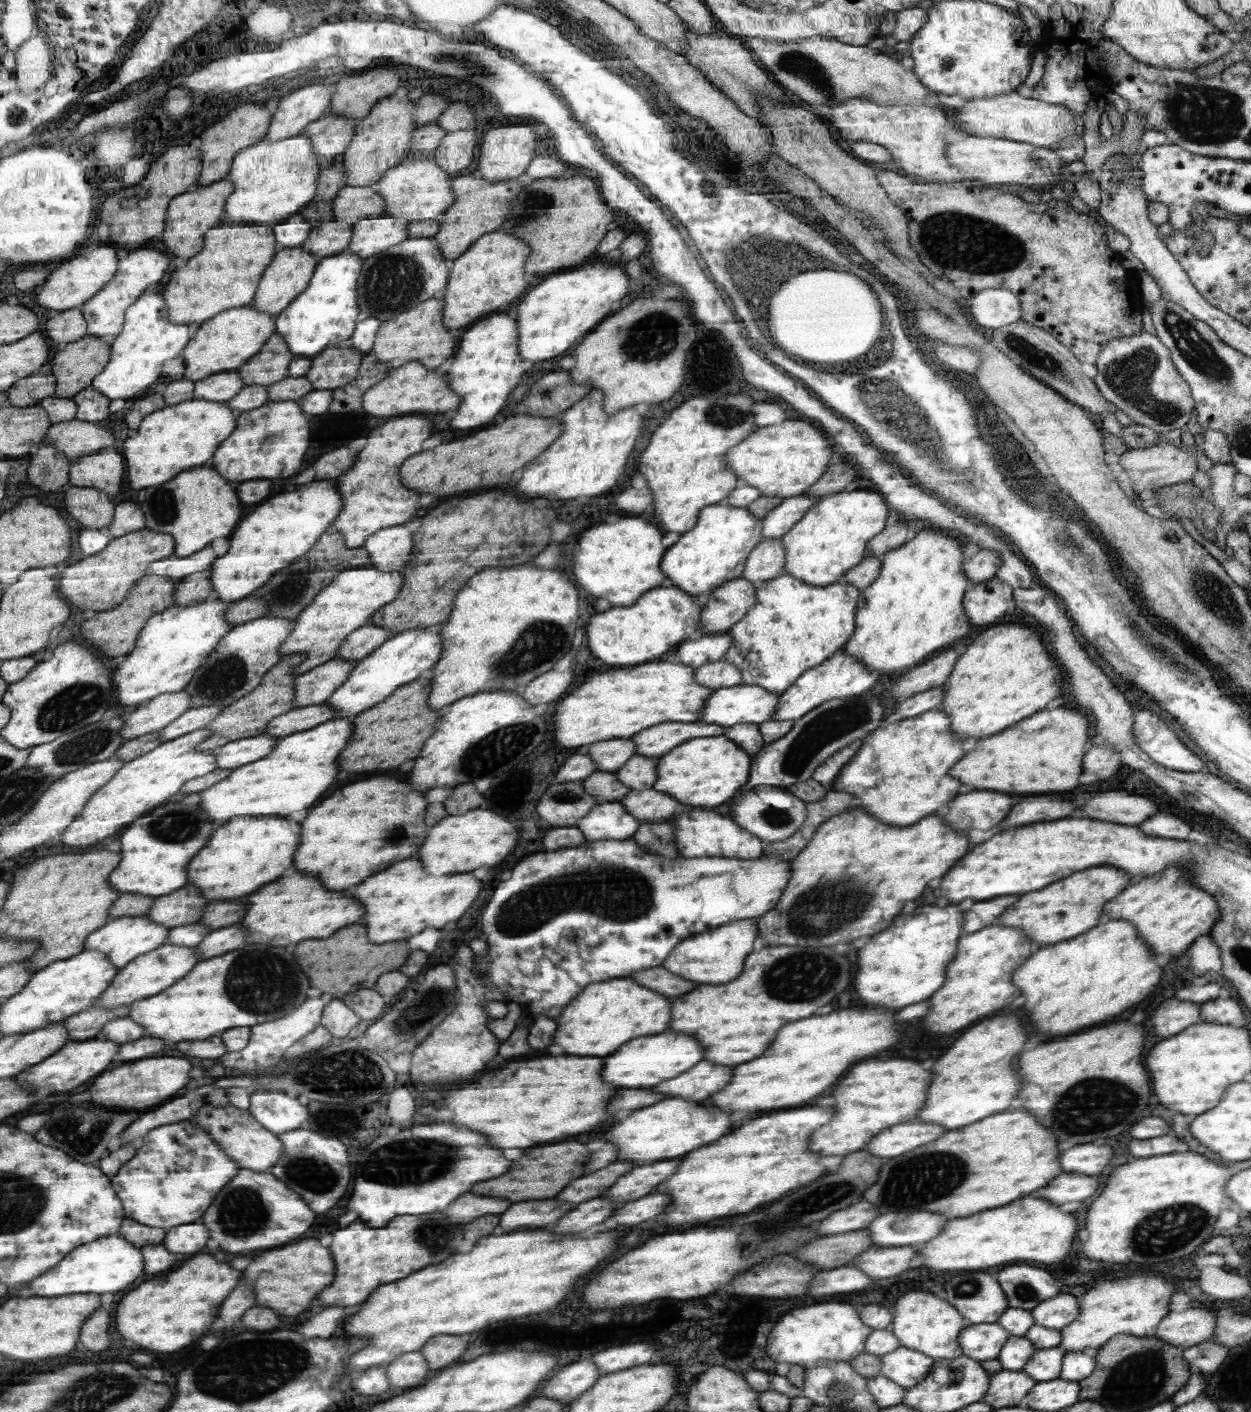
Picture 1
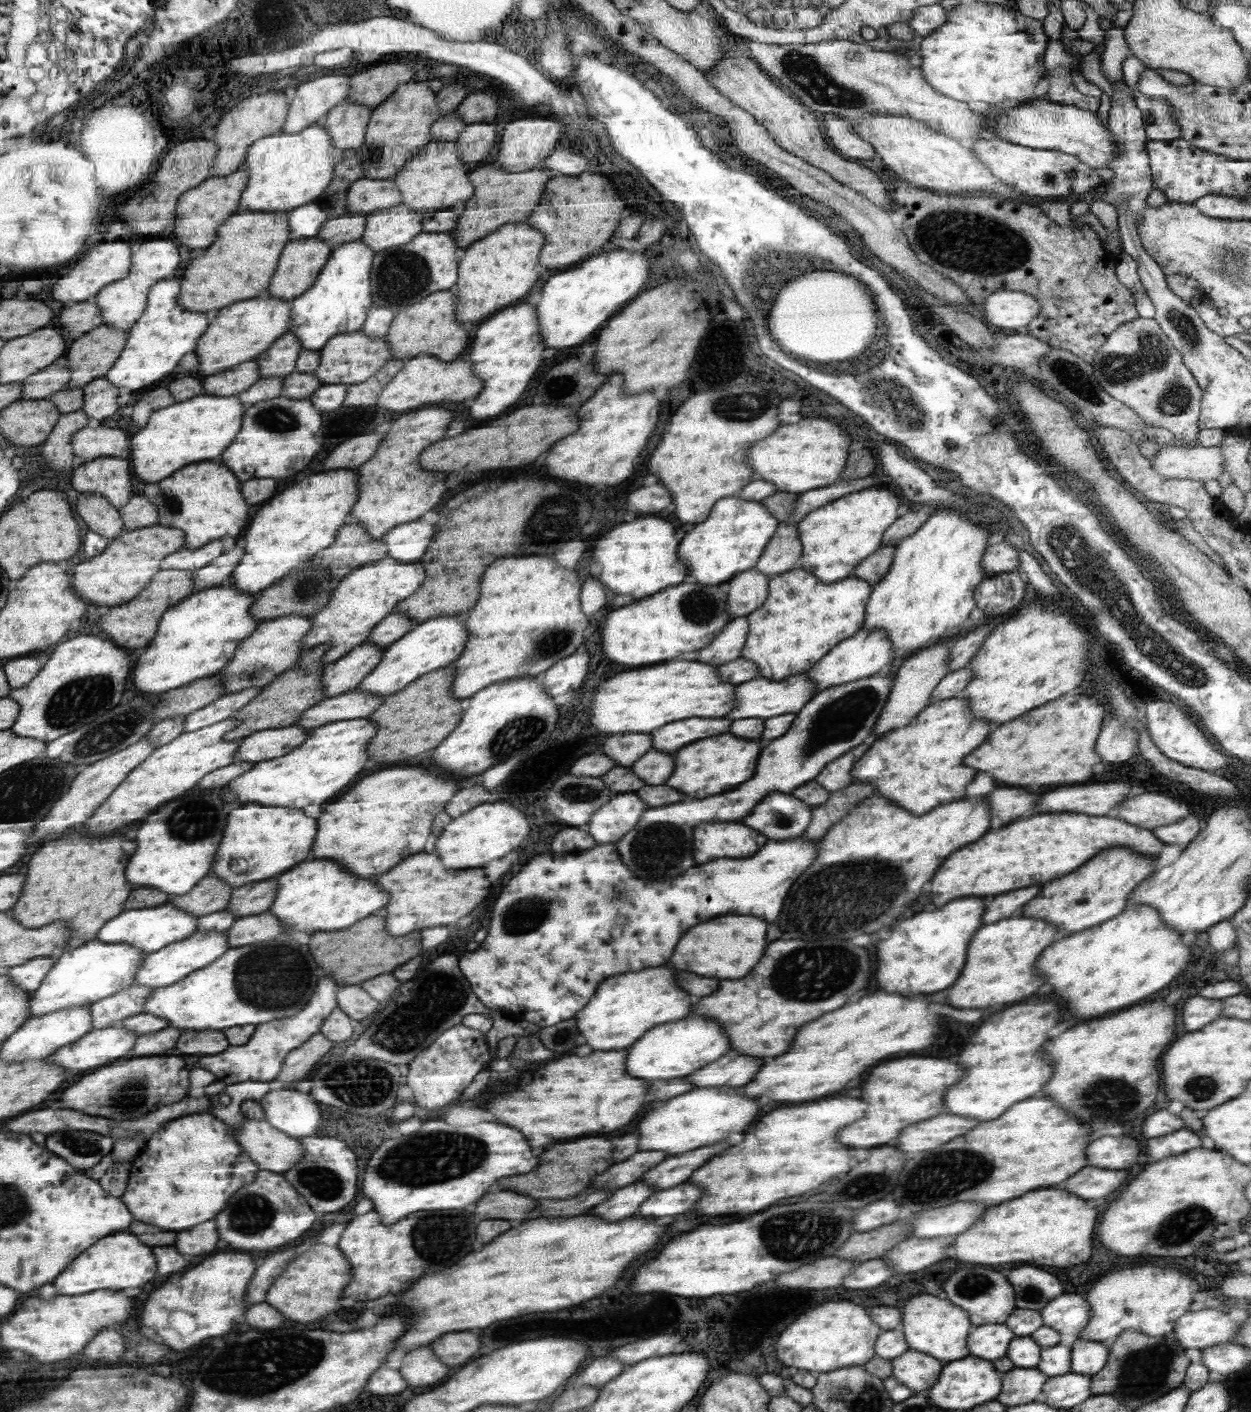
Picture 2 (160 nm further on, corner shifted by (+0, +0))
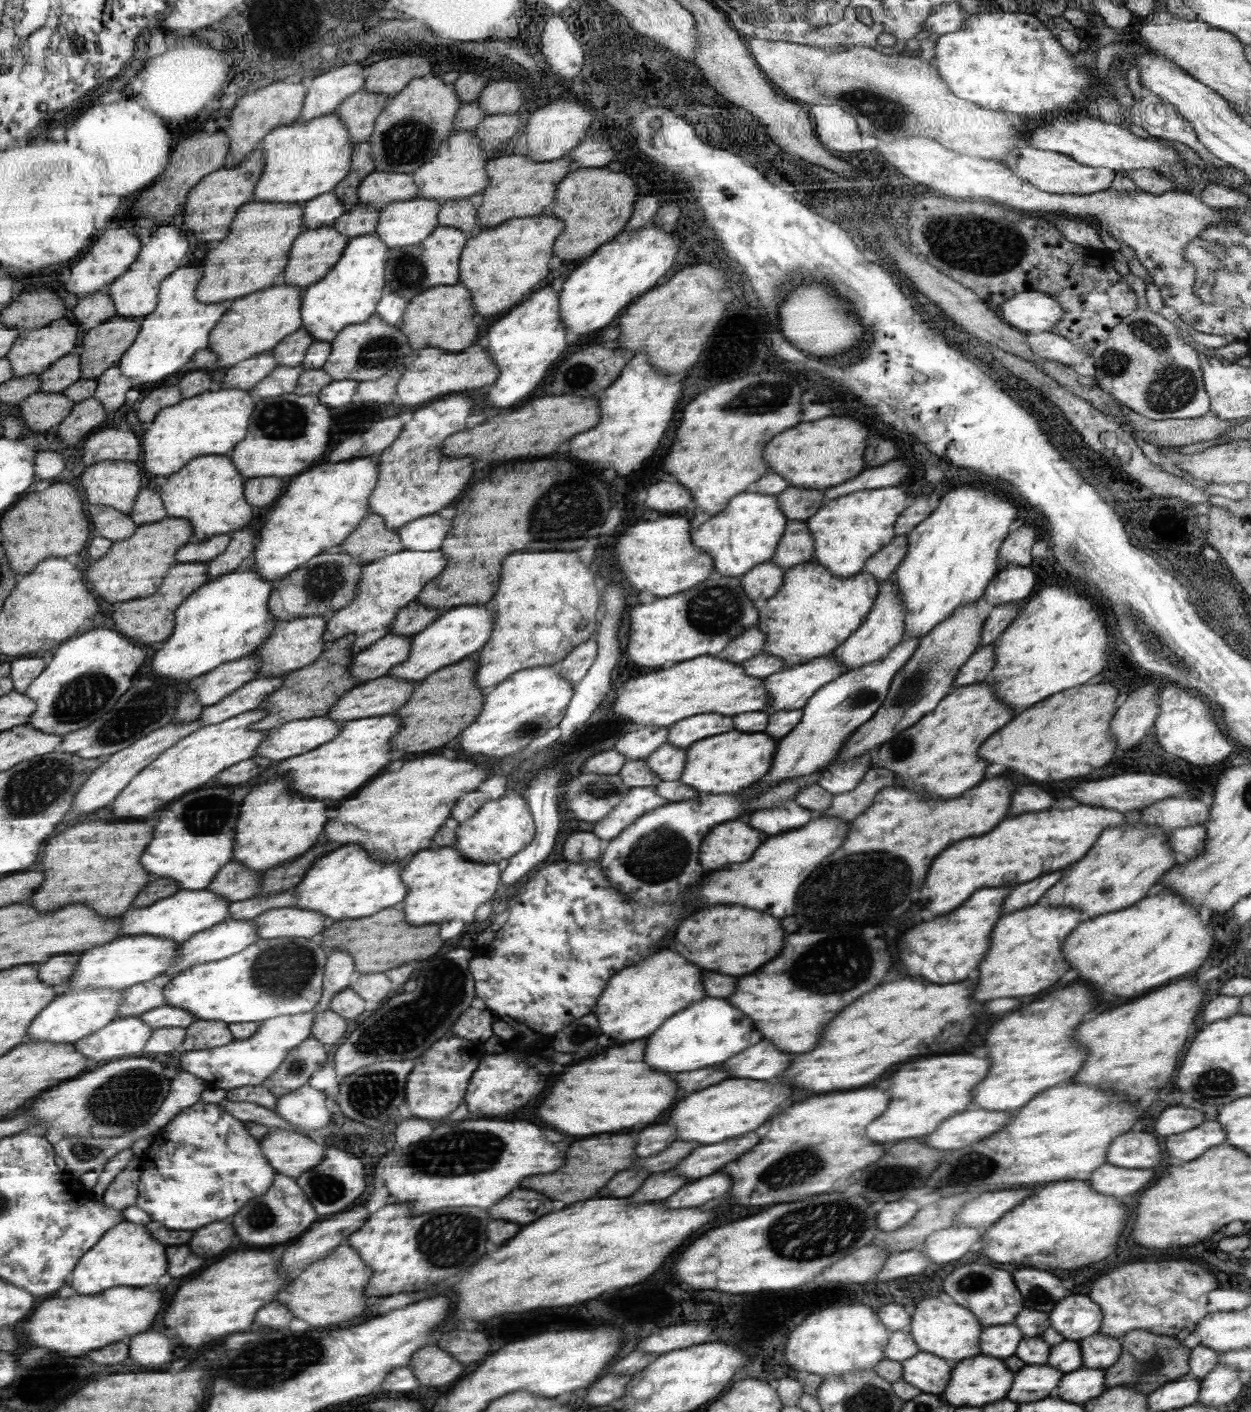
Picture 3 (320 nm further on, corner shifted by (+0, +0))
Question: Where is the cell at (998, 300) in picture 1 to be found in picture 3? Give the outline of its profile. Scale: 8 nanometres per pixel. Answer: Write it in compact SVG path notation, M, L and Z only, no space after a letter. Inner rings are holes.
M1038 291L1016 294L996 310L1004 322L1025 333L1052 330L1062 323L1064 311L1054 298Z

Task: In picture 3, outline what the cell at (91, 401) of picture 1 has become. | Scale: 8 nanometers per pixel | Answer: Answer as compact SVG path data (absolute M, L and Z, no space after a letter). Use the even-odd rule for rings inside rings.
M119 366L107 369L97 380L94 397L104 406L107 412L116 411L125 404L126 392L130 388L136 388L138 384L130 378L126 378L120 372Z

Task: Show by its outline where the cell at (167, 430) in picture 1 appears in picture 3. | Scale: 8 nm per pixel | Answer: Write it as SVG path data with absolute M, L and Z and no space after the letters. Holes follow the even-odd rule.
M226 388L200 394L198 398L182 400L176 406L160 410L160 414L154 418L152 426L142 438L142 447L146 448L146 454L142 453L146 472L156 476L170 476L184 468L196 456L232 456L234 444L242 442L246 436L254 406L254 398L248 392Z

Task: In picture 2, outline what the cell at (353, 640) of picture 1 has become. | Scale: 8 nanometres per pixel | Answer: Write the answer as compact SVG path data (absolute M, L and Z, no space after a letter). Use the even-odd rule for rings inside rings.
M394 611L373 628L367 641L380 645L382 648L388 648L393 642L408 634L417 623L408 615Z

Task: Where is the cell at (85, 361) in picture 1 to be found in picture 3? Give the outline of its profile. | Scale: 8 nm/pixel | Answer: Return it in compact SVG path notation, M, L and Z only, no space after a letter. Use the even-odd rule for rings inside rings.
M116 315L114 318L100 323L83 335L82 346L78 351L82 373L81 379L98 379L107 369L119 364L140 332L140 319Z

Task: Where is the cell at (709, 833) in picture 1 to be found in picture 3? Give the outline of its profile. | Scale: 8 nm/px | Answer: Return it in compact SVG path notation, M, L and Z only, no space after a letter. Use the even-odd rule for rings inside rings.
M734 820L722 826L714 826L714 830L702 842L701 865L708 871L722 868L728 864L740 864L752 858L754 850L766 842L768 834L754 830L752 826Z

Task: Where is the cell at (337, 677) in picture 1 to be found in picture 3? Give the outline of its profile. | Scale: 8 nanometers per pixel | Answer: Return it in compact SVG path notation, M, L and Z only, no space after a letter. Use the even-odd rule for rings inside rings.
M388 633L353 657L353 664L349 666L351 674L359 684L384 677L394 666L408 660L412 640L413 636Z

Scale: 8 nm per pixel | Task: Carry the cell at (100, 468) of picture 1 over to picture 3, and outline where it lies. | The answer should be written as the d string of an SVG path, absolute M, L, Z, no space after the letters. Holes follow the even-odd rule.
M102 460L84 469L82 486L90 504L104 504L128 515L142 488L142 474L136 463Z

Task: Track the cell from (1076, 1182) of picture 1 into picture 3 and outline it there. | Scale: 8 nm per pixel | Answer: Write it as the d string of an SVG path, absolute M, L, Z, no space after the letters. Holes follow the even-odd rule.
M1104 1164L1090 1174L1088 1181L1094 1190L1108 1196L1122 1198L1146 1190L1146 1186L1150 1186L1154 1178L1156 1178L1154 1170L1130 1170L1130 1168Z

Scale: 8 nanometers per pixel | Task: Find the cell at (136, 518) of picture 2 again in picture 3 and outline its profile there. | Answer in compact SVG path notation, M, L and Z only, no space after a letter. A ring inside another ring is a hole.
M142 487L137 494L136 504L128 516L132 518L132 522L140 526L160 522L168 514L166 514L166 508L160 500L160 494L154 490L154 487Z

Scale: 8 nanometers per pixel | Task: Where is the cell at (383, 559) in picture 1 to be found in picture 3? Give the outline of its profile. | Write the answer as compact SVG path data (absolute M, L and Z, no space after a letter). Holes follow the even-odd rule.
M432 514L428 518L423 517L401 526L397 533L401 535L406 550L430 552L441 550L442 542L448 536L450 528L452 520Z

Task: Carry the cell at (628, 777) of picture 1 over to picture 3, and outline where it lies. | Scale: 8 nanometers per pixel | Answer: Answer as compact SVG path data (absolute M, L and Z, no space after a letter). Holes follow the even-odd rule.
M672 744L662 746L658 754L652 754L648 758L648 766L652 772L655 772L662 781L680 780L684 772L686 762L686 750L678 750Z

